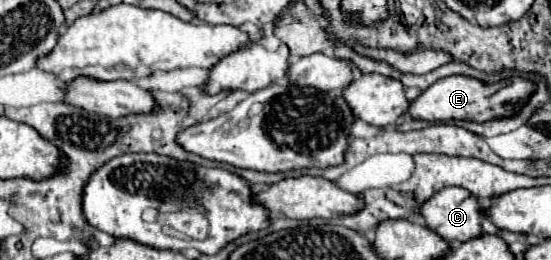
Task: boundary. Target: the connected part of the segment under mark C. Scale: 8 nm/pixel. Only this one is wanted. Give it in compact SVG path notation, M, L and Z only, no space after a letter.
M451 186L437 192L423 202L421 216L427 226L447 242L467 242L483 234L481 220L485 218L485 212L477 196L465 188Z

